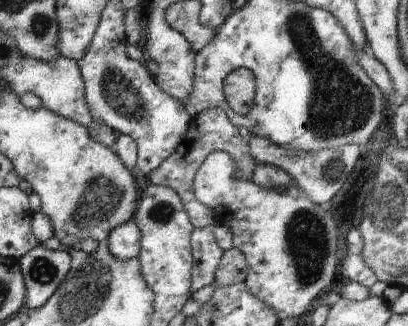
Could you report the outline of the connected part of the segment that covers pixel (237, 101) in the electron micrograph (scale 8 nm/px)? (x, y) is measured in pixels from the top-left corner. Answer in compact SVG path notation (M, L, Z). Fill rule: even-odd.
M239 68L231 72L224 80L223 92L229 107L239 116L247 116L253 110L256 79L251 70Z

